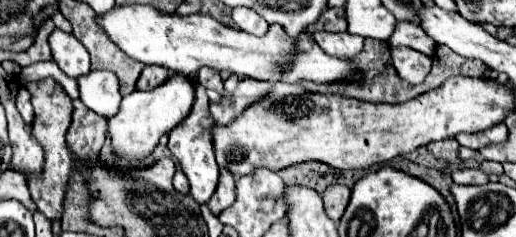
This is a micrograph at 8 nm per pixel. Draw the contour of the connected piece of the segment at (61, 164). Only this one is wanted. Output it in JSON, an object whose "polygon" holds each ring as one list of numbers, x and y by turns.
{"polygon":[[40,80,26,84,28,92,32,94,32,106,34,106,34,122,32,122,32,136,34,140,44,148,44,168,38,176,26,176,28,188,32,194,32,200,38,206,38,212,42,212,48,220,60,220,62,216,62,200,68,184,70,170,74,168,74,156,66,148,66,130,70,126,72,118,72,100,62,90,62,86,56,80]]}

